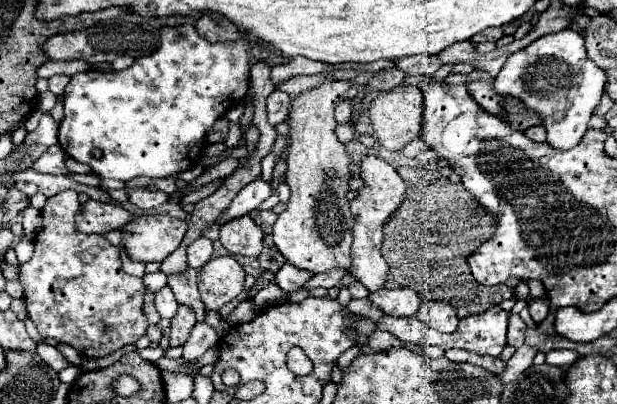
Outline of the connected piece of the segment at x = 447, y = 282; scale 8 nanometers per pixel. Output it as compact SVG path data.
M398 167L398 173L408 183L406 199L400 209L394 213L394 221L388 221L384 229L382 255L390 267L386 277L386 289L408 287L418 293L420 299L440 299L450 303L458 317L464 319L468 315L484 313L490 305L498 305L504 299L512 299L512 289L506 285L486 287L474 283L470 275L466 257L456 255L438 263L424 261L424 253L430 251L434 255L434 247L438 243L456 243L456 247L478 247L494 233L494 219L486 215L482 205L464 189L462 183L450 183L446 177L426 177L426 169L420 175L418 167Z

